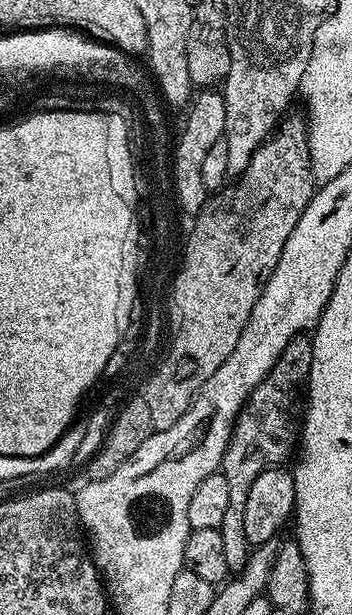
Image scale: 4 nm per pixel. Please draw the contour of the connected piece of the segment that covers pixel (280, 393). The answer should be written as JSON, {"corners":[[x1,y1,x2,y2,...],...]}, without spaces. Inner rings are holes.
{"corners":[[305,335,294,337,275,363,275,367,247,398,230,432,230,441,227,443,219,471,227,479,227,487,231,491,231,499,227,503,227,512,223,514,220,528,223,535,223,551,227,555,227,567,231,571,241,569,251,552,243,525,244,504,247,503,251,483,255,482,263,470,273,466,284,466,289,452,290,457,294,452,293,404,297,401,297,385,306,384,312,362,312,340]]}

